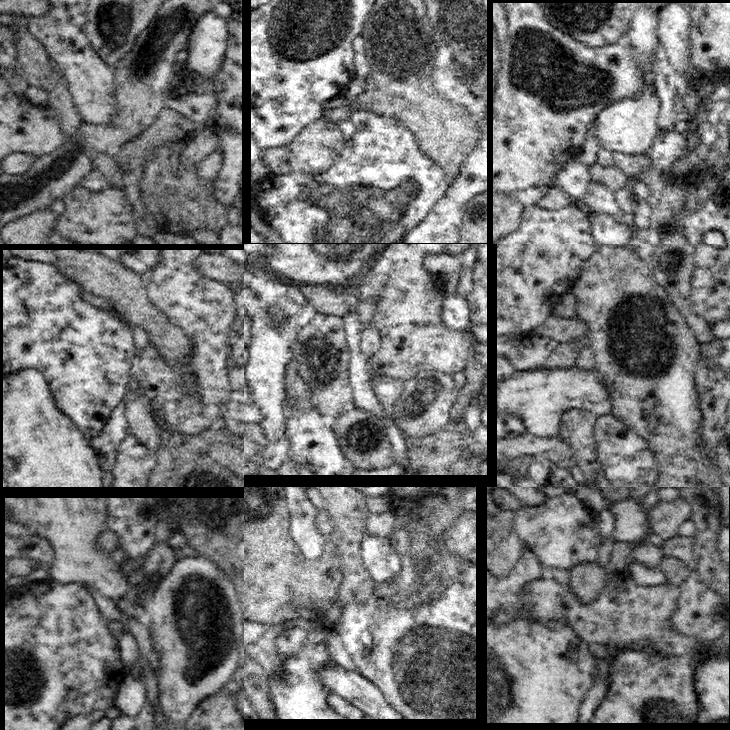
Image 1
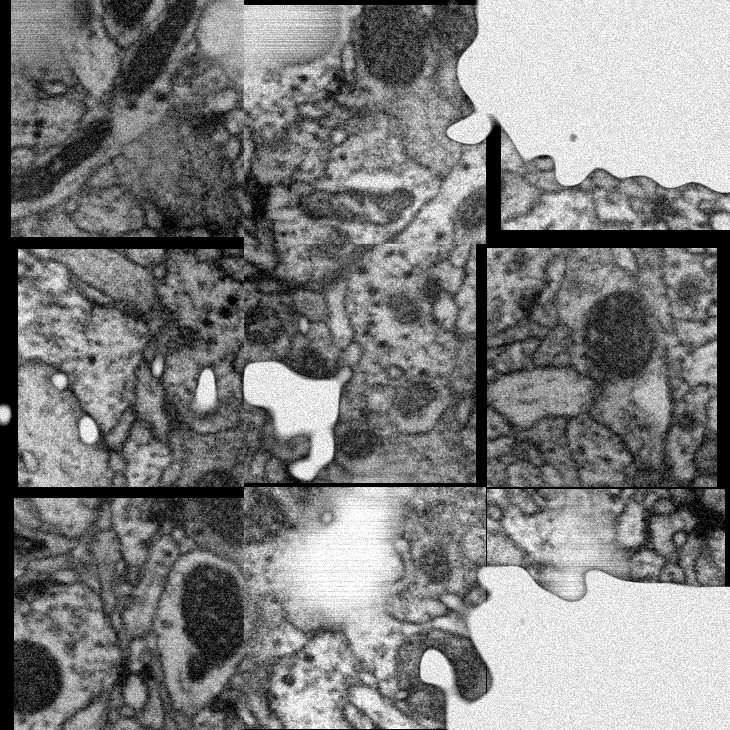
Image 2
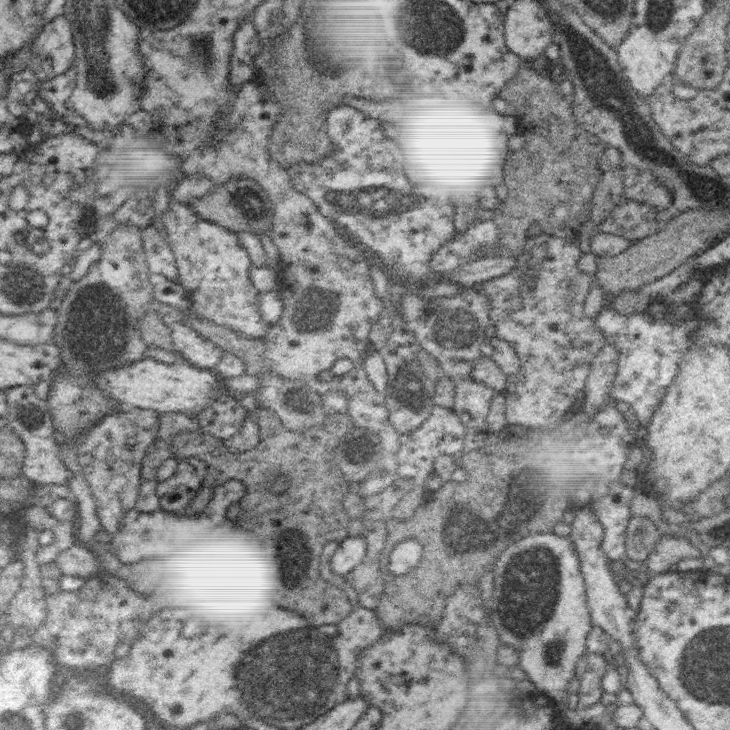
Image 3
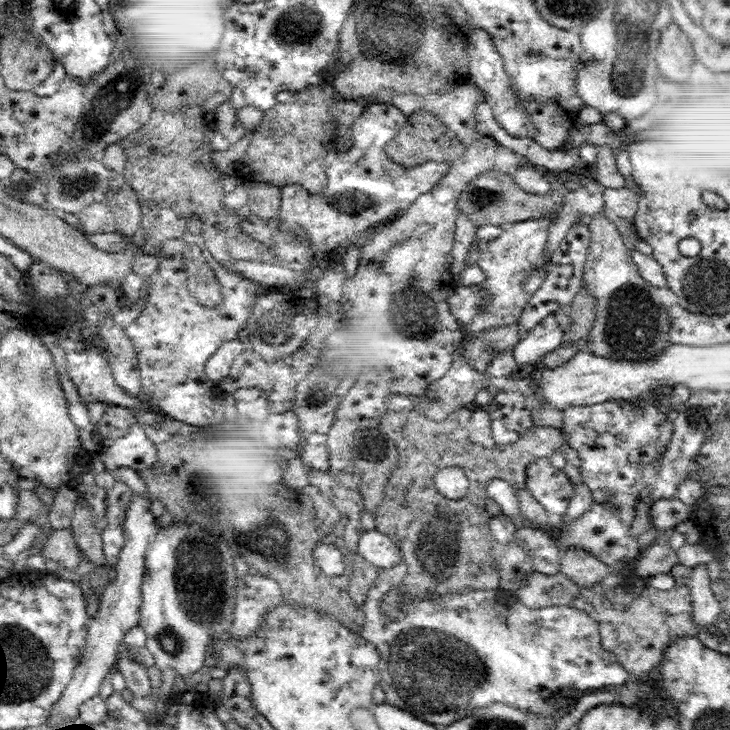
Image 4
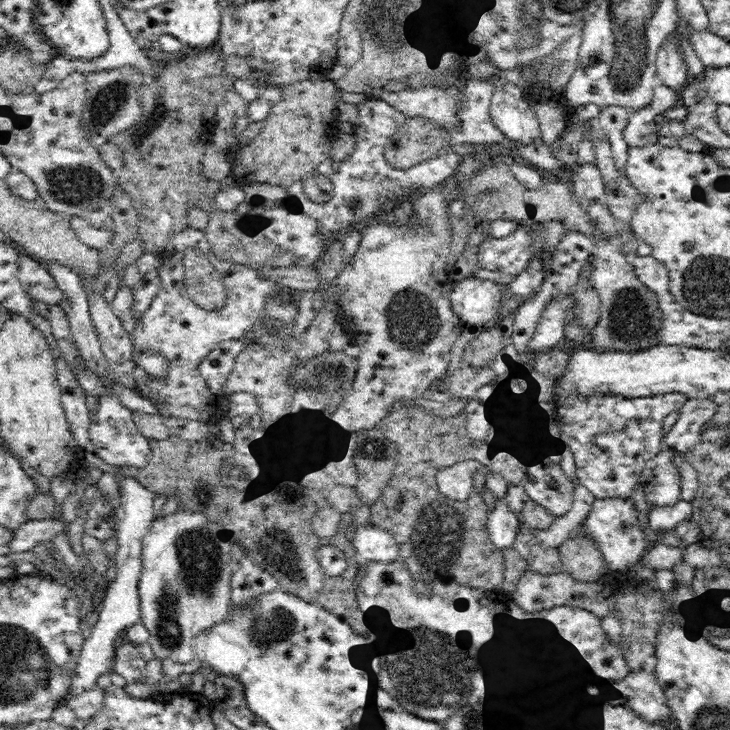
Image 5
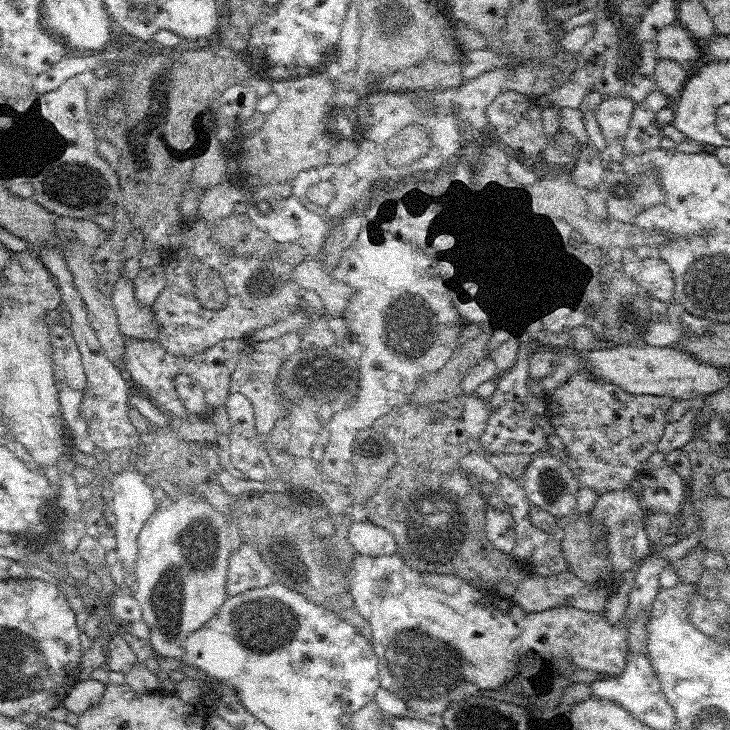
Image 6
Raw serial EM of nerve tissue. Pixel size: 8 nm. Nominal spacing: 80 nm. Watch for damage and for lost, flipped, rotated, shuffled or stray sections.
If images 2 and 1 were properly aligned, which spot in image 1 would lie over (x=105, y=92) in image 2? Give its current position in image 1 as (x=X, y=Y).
(x=93, y=99)

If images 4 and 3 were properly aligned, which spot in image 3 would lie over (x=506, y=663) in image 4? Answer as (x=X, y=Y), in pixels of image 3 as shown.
(x=223, y=663)

